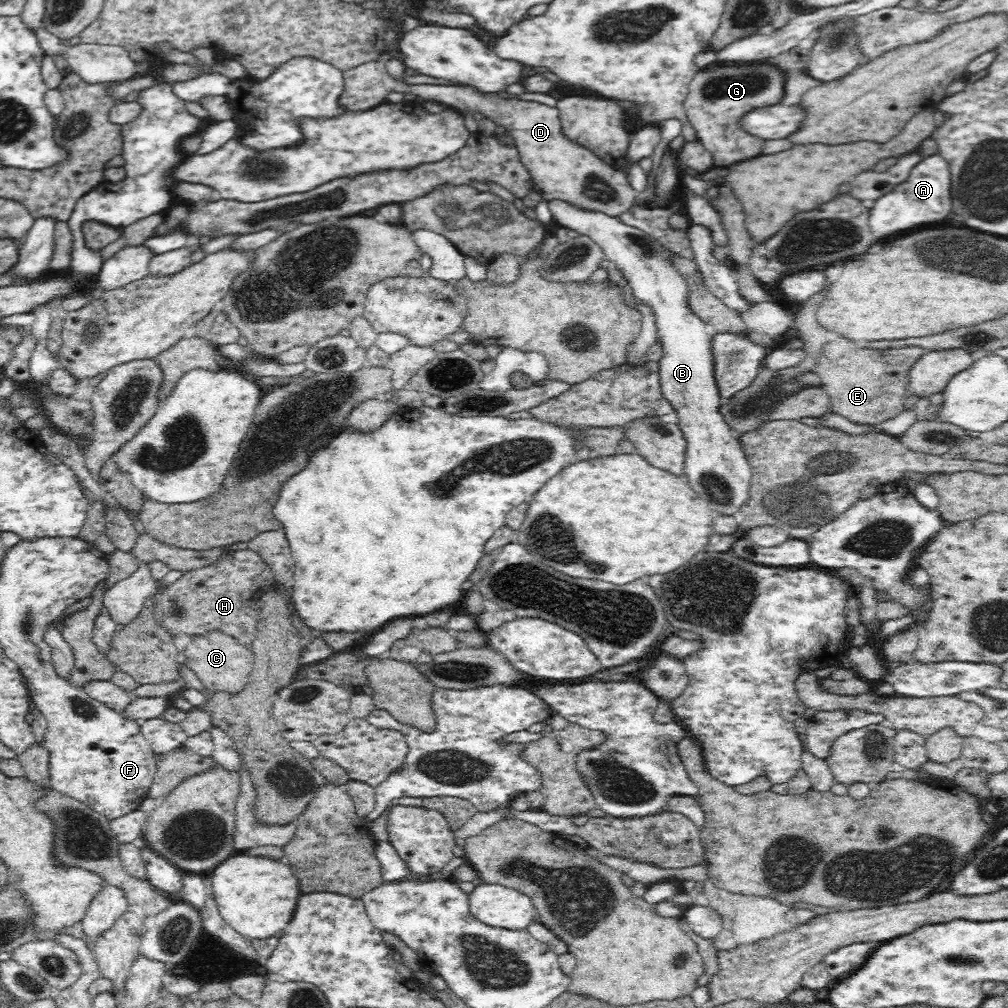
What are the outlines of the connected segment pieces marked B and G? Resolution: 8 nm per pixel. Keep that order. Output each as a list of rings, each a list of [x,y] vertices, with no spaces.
[[[563,199],[548,201],[547,208],[553,222],[589,237],[600,246],[607,261],[614,263],[631,282],[629,287],[635,298],[653,308],[658,337],[663,345],[663,355],[658,361],[661,391],[677,412],[678,426],[687,440],[684,478],[696,496],[708,502],[713,514],[738,517],[742,505],[751,498],[751,468],[740,449],[738,437],[718,413],[720,396],[712,377],[709,348],[713,330],[684,305],[686,283],[666,259],[670,251],[642,230],[627,226],[604,212],[590,211]]]
[[[766,62],[751,65],[728,65],[726,67],[707,67],[706,72],[698,71],[692,77],[686,96],[688,122],[696,130],[697,140],[712,153],[716,167],[726,167],[732,162],[740,162],[756,156],[760,140],[746,136],[738,126],[738,118],[752,108],[778,105],[783,96],[783,75]]]

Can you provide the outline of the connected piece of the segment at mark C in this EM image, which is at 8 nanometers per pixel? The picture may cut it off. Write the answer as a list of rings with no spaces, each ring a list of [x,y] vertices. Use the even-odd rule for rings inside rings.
[[[212,628],[202,634],[192,634],[190,644],[184,648],[182,656],[185,664],[195,672],[205,690],[229,691],[236,693],[242,690],[249,675],[253,672],[254,654],[251,647],[244,646],[236,637],[224,634],[224,631]]]

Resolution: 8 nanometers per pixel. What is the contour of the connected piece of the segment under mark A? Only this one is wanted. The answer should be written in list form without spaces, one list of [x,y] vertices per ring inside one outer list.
[[[940,155],[925,157],[908,170],[908,176],[896,184],[892,190],[882,194],[880,198],[869,204],[867,225],[876,236],[890,236],[888,232],[900,232],[908,228],[916,228],[920,224],[940,222],[946,218],[951,202],[948,200],[950,186],[948,163]]]

